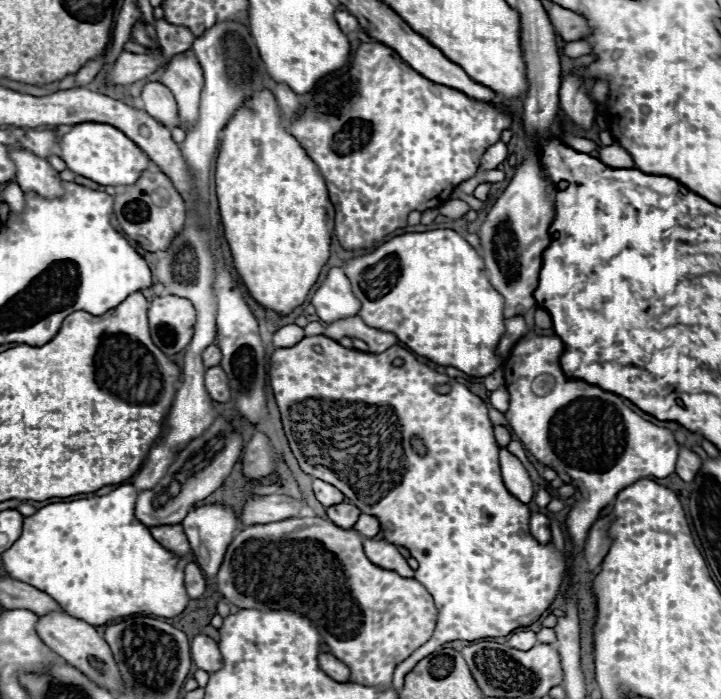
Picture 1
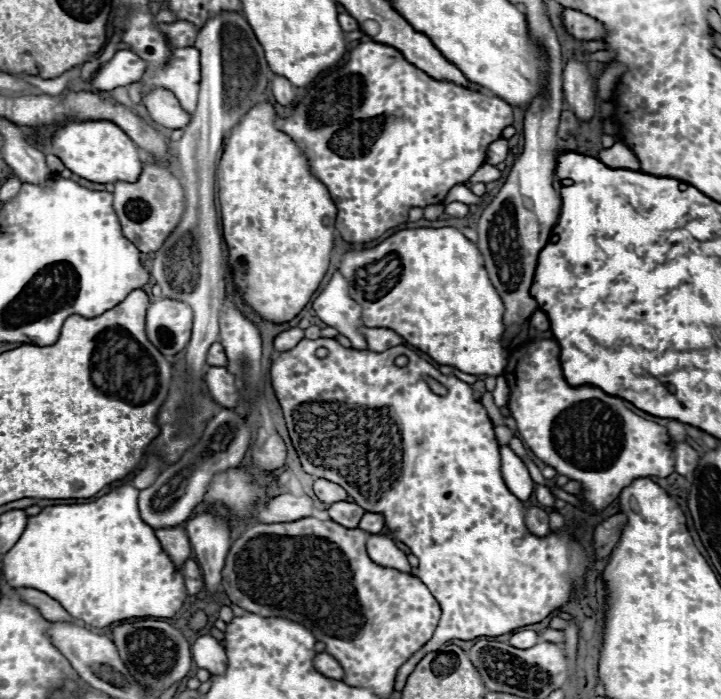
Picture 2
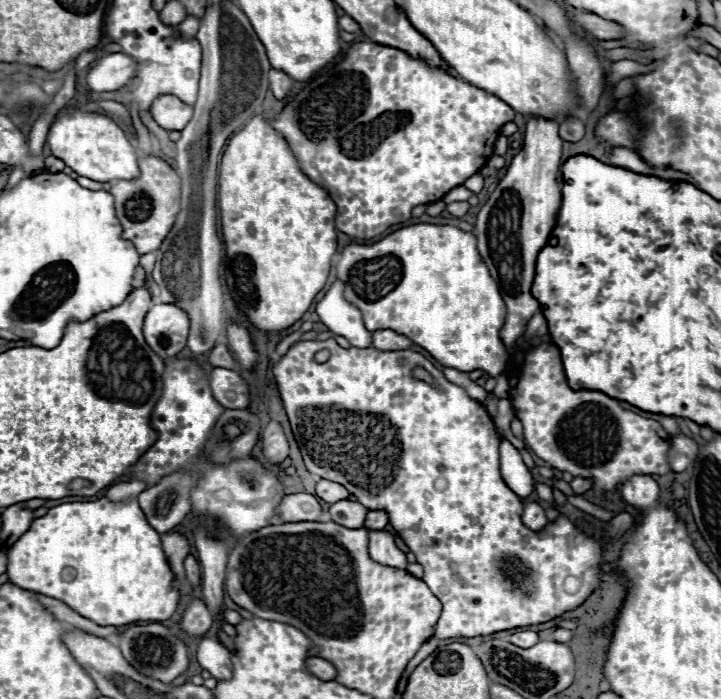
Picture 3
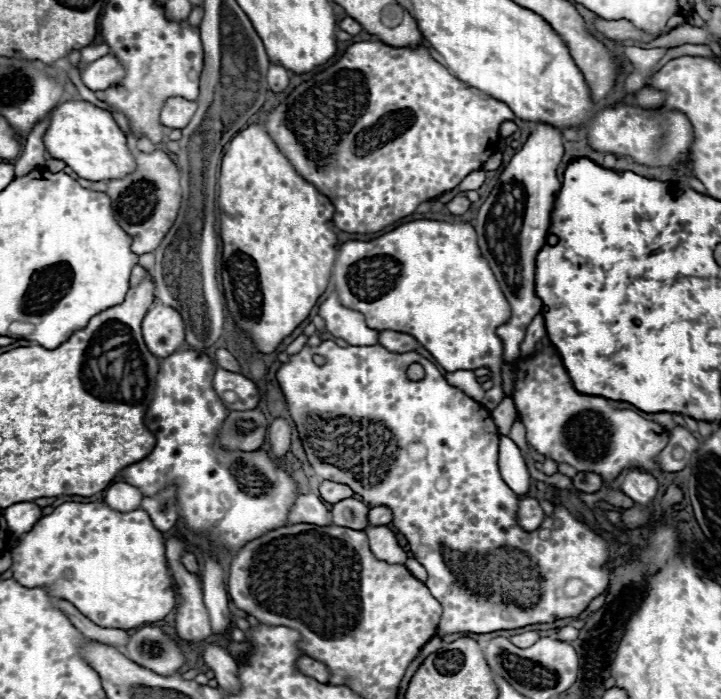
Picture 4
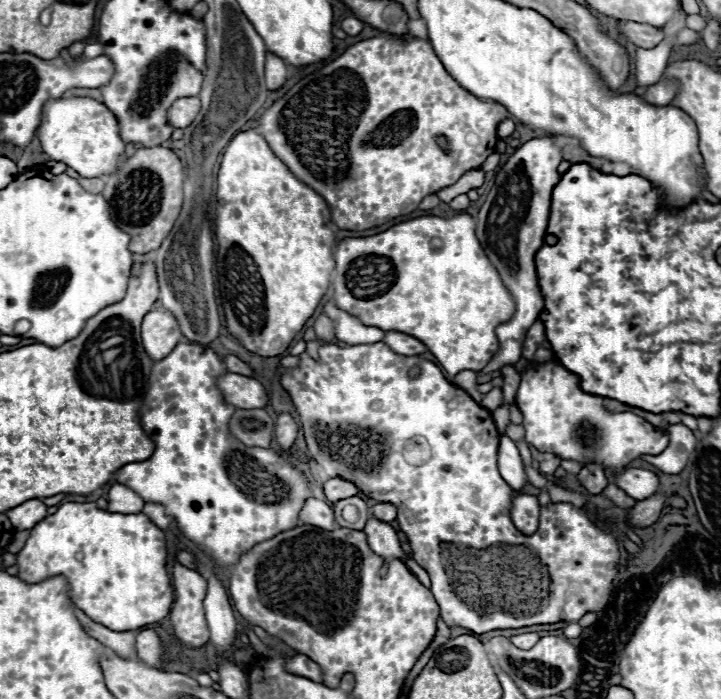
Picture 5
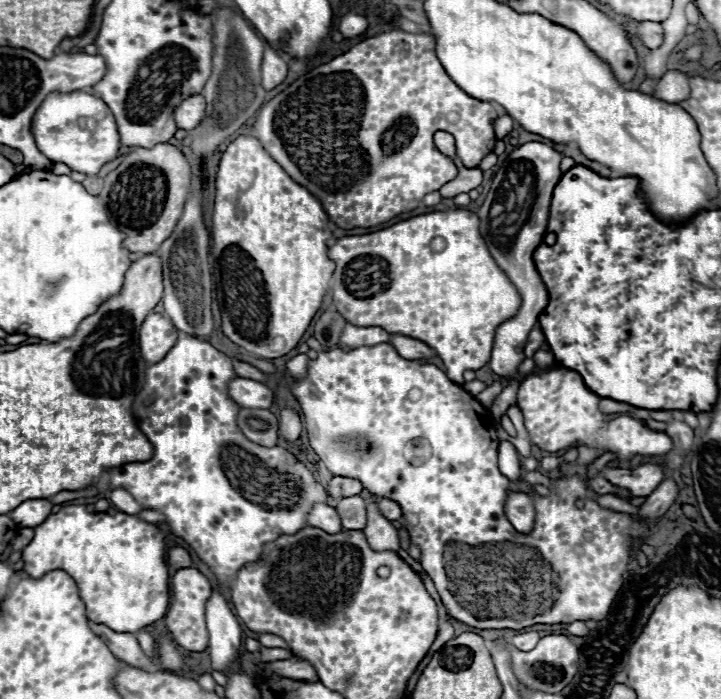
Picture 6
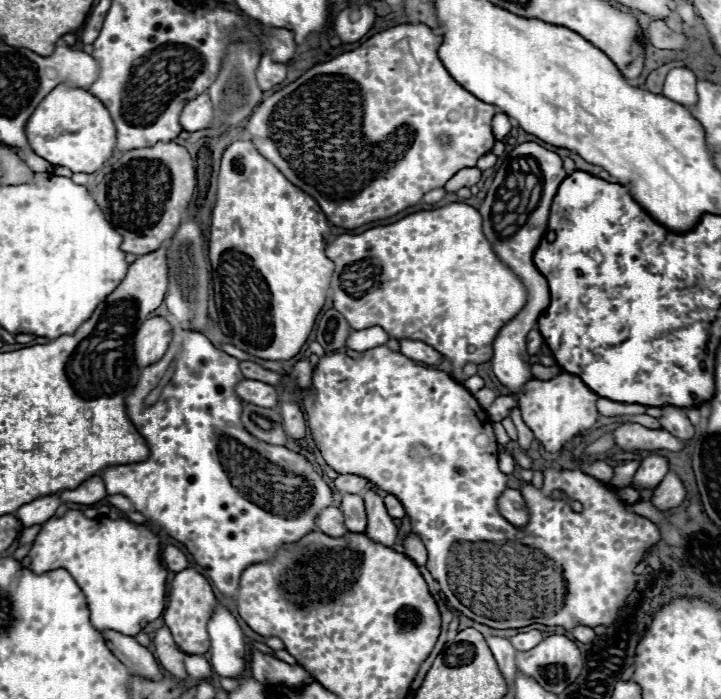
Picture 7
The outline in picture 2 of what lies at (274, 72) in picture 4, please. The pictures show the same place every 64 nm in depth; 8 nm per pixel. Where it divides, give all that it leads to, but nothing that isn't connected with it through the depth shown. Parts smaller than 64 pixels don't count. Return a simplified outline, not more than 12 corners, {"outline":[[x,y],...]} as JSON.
{"outline":[[272,76],[272,92],[278,104],[294,106],[292,84]]}

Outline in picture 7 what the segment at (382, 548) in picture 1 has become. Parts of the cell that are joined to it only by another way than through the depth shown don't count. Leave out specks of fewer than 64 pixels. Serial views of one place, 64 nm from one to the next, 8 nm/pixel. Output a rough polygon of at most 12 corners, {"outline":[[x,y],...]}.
{"outline":[[364,490],[368,526],[364,534],[376,544],[392,548],[398,528],[382,498]]}

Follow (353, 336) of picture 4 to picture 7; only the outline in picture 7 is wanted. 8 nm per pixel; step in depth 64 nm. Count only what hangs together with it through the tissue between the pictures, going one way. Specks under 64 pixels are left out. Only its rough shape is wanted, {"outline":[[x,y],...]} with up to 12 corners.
{"outline":[[380,328],[350,330],[346,346],[370,350],[382,346],[390,336]]}

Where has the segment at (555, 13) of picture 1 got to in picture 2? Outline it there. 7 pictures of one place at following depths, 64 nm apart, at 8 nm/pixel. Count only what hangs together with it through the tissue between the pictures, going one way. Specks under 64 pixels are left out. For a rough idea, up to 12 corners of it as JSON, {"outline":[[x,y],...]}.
{"outline":[[578,10],[560,12],[566,34],[578,40],[600,40],[606,30]]}

